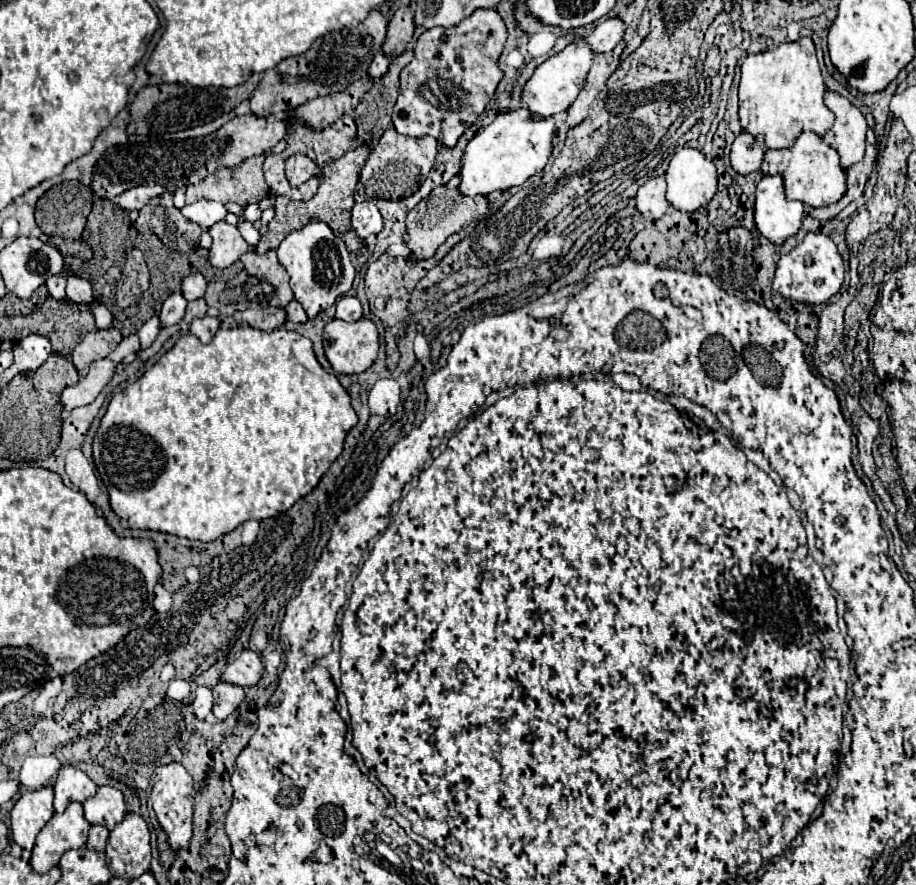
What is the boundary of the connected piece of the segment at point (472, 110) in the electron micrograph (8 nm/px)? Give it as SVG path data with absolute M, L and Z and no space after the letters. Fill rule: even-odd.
M476 10L470 18L464 18L454 28L430 28L420 34L412 62L400 72L400 94L392 112L392 124L400 134L406 136L432 136L444 146L454 146L458 138L464 134L468 126L476 122L476 118L484 112L498 82L502 80L502 72L498 68L498 56L506 42L506 26L496 10Z

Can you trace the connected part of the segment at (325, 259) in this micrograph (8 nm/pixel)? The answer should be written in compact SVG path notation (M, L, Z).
M310 220L302 230L288 234L276 248L280 264L290 276L290 288L294 298L304 306L308 318L316 318L322 310L330 308L338 296L344 296L354 282L354 266L350 262L350 252L342 238L338 238L326 222Z

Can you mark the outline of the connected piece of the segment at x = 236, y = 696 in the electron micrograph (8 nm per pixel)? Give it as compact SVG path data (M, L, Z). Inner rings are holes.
M222 680L212 688L212 694L214 694L212 712L218 720L228 718L244 700L244 688L242 686L234 686L234 684L228 684Z

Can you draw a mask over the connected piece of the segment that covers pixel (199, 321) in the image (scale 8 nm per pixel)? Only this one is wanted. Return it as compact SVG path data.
M212 316L194 318L194 322L190 324L190 332L204 344L208 344L214 338L218 328L220 328L220 318L212 318Z

